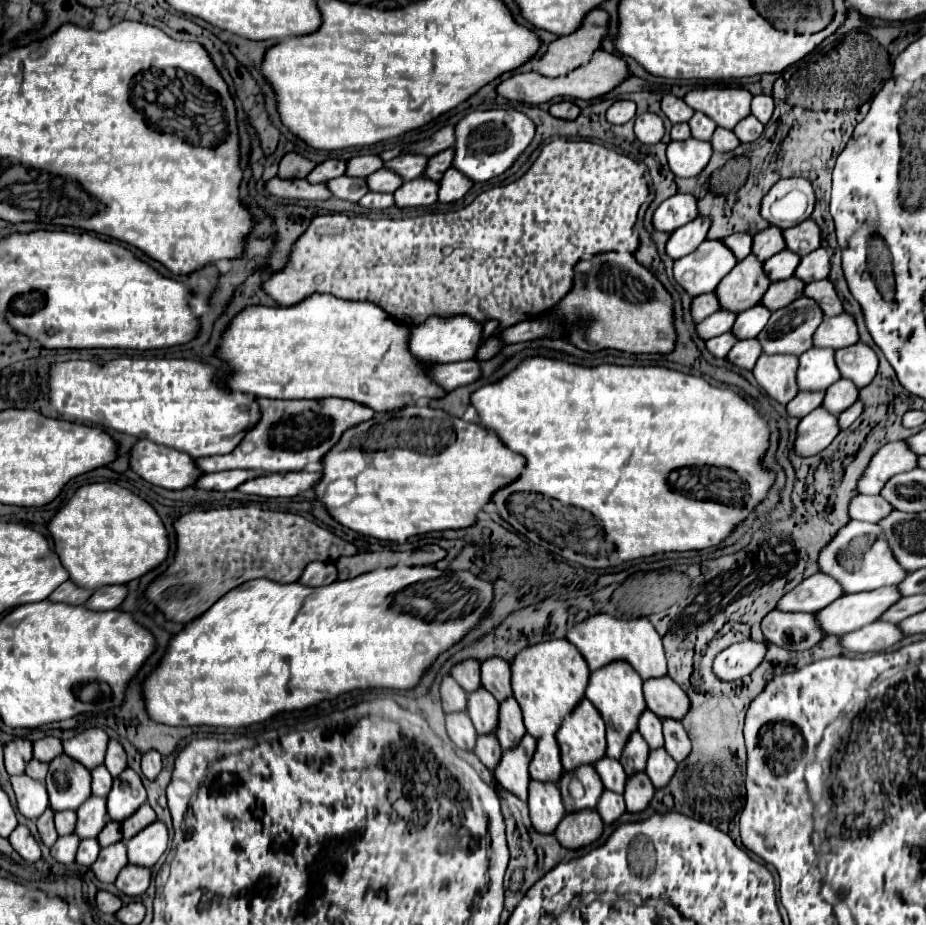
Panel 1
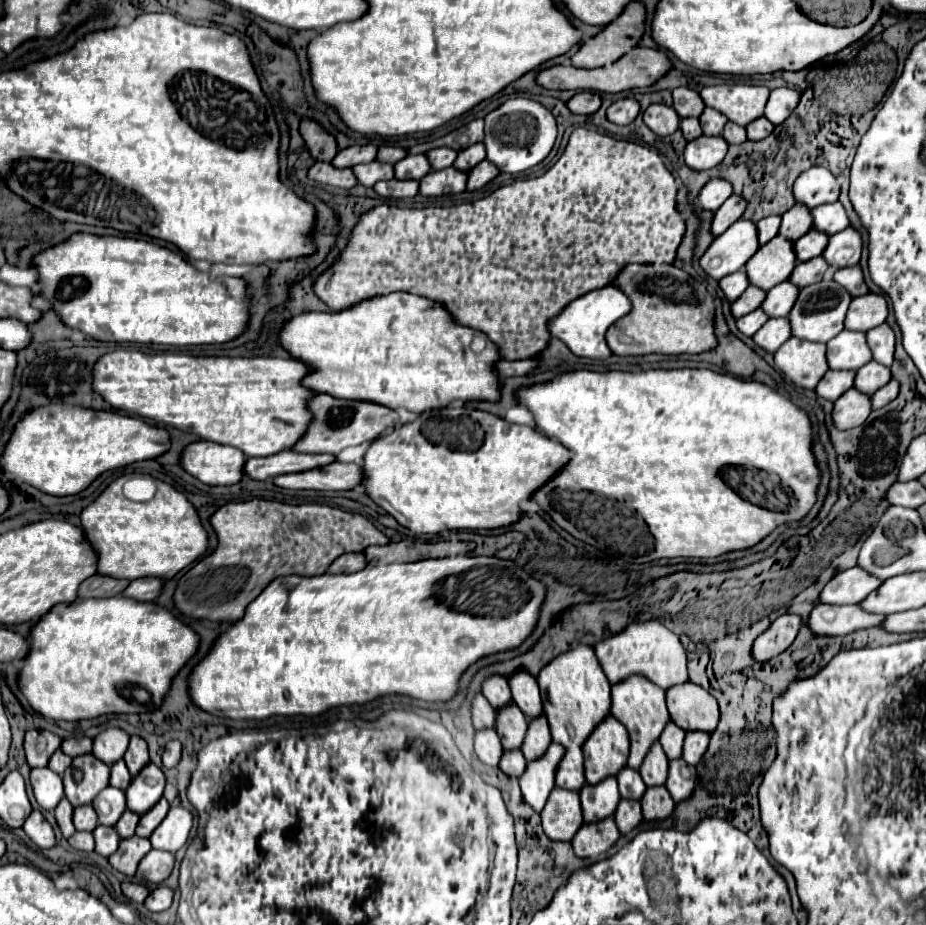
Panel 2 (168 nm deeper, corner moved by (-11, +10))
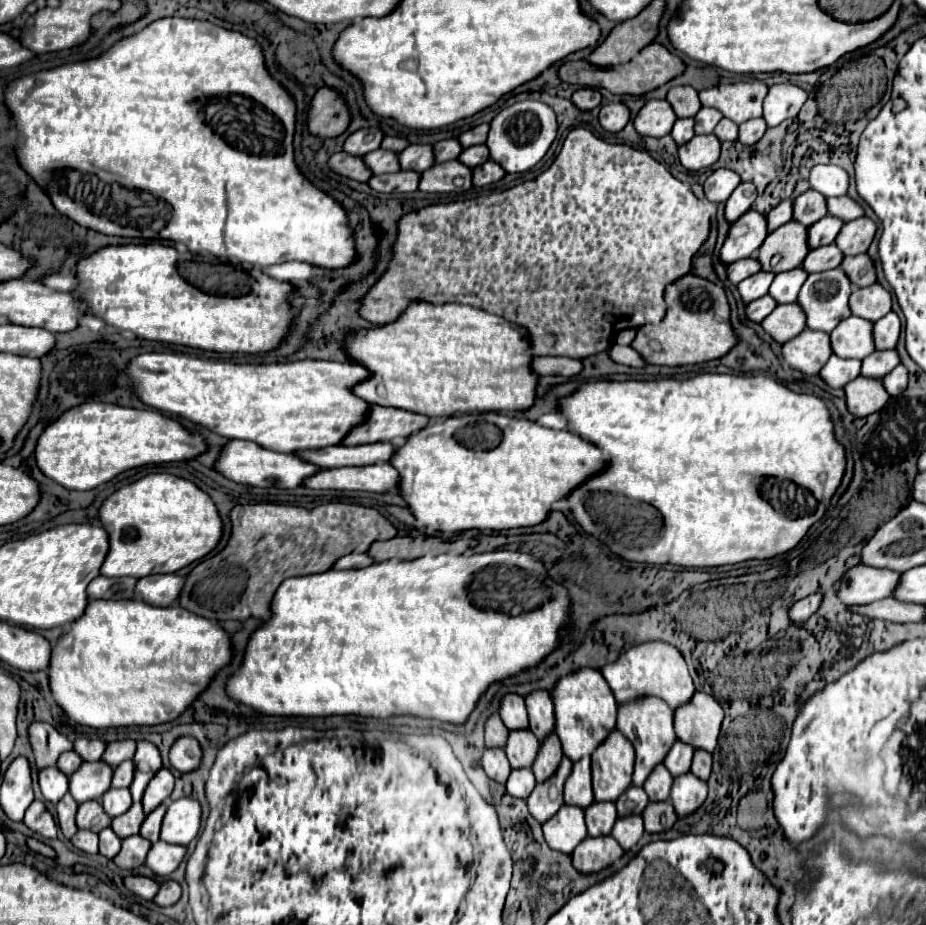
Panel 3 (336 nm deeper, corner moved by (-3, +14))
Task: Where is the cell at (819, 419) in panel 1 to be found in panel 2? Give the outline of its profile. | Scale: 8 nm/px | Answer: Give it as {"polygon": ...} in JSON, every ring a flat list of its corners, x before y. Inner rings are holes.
{"polygon":[[853,387,835,401,833,421,839,429,853,429,863,425,871,411,871,395,865,395]]}

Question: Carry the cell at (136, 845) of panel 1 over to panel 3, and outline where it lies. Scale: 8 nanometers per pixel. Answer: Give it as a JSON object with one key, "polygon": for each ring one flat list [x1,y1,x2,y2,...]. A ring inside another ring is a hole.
{"polygon":[[177,799,169,805,159,839,173,845,187,845,199,833,201,805,195,799]]}

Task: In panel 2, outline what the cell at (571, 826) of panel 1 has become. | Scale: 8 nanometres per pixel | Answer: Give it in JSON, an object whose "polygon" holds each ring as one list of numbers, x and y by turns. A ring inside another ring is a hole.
{"polygon":[[605,819,599,823,583,825,577,835,573,837,571,845,575,849,575,855,581,859,587,857,599,857,605,851,609,851,619,841,619,829,613,819]]}

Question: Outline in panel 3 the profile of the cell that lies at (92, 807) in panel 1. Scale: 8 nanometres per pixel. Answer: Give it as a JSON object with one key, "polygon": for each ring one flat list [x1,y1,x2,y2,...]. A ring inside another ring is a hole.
{"polygon":[[109,789,101,797,101,805,109,817,117,817,131,807,131,793,129,789]]}

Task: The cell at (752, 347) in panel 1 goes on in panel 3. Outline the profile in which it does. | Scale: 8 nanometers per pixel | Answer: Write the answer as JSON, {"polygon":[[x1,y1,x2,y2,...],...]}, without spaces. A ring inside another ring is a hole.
{"polygon":[[777,305,763,321,761,321,763,331,777,343,785,343,791,337,799,335,805,325,803,325,803,311,799,305]]}

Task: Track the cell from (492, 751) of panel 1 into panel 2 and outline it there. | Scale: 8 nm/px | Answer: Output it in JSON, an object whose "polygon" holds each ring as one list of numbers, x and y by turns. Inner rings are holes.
{"polygon":[[519,749,505,751,501,757,501,763,499,763,499,769,509,777,521,777,523,769,527,769,527,761]]}

